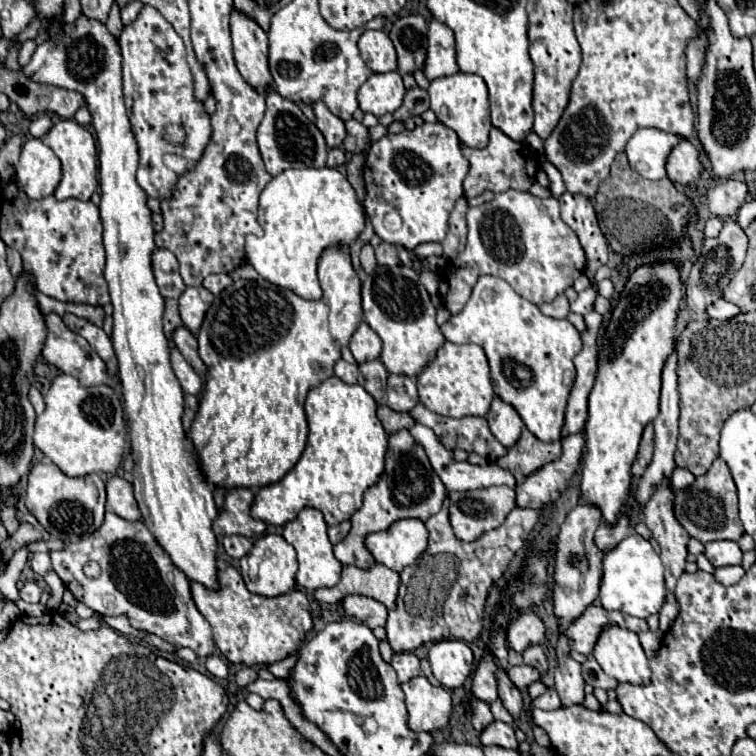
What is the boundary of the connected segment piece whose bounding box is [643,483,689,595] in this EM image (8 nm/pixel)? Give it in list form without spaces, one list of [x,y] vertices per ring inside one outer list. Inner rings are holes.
[[[671,483],[655,491],[651,501],[643,507],[643,517],[645,525],[653,533],[653,539],[661,547],[661,561],[665,565],[665,587],[669,595],[673,595],[675,585],[685,571],[689,535],[673,515]]]

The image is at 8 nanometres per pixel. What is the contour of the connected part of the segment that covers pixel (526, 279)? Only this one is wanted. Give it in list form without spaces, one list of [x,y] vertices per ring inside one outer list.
[[[509,189],[495,195],[493,201],[469,207],[467,211],[467,247],[455,261],[449,261],[439,277],[439,297],[451,315],[459,313],[471,297],[471,289],[481,275],[505,279],[523,299],[541,305],[553,301],[573,285],[585,271],[585,251],[577,233],[561,219],[559,201],[539,199],[531,193]]]

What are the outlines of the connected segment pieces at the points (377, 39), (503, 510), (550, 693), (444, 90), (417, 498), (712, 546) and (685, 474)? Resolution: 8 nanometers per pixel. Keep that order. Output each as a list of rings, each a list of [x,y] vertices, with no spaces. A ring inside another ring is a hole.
[[[365,31],[359,37],[359,51],[365,65],[373,73],[387,73],[397,69],[395,47],[385,31]]]
[[[507,485],[483,487],[475,491],[463,491],[463,493],[449,493],[449,521],[455,537],[459,537],[461,541],[475,541],[485,531],[499,527],[513,507],[515,507],[515,491]]]
[[[547,689],[547,693],[543,693],[541,697],[533,699],[533,705],[539,707],[539,709],[545,709],[545,711],[553,711],[553,709],[559,709],[561,707],[555,689]]]
[[[455,73],[449,77],[433,79],[429,85],[429,95],[431,95],[431,109],[437,115],[437,119],[453,129],[461,143],[465,147],[473,149],[483,149],[489,141],[489,131],[491,131],[491,119],[489,119],[489,97],[487,97],[487,85],[479,75],[469,75],[469,73]]]
[[[407,429],[389,435],[389,449],[385,455],[385,471],[375,487],[369,487],[363,495],[363,507],[355,511],[351,517],[351,533],[345,541],[333,547],[335,557],[341,565],[355,565],[359,569],[367,569],[375,564],[375,560],[363,545],[363,537],[367,533],[383,531],[395,521],[403,517],[431,517],[439,513],[443,501],[447,497],[445,485],[439,481],[437,473],[431,469],[431,463],[421,445],[415,443]]]
[[[711,541],[705,545],[705,557],[713,567],[741,565],[741,549],[735,541]]]
[[[675,469],[673,471],[673,477],[671,477],[671,483],[675,489],[685,489],[687,485],[691,485],[693,481],[689,481],[689,469]]]

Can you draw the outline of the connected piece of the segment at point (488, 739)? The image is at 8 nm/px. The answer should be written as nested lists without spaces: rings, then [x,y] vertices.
[[[493,721],[483,733],[481,733],[481,743],[483,745],[499,745],[503,749],[517,749],[517,739],[515,739],[515,729],[509,723],[503,721]]]

